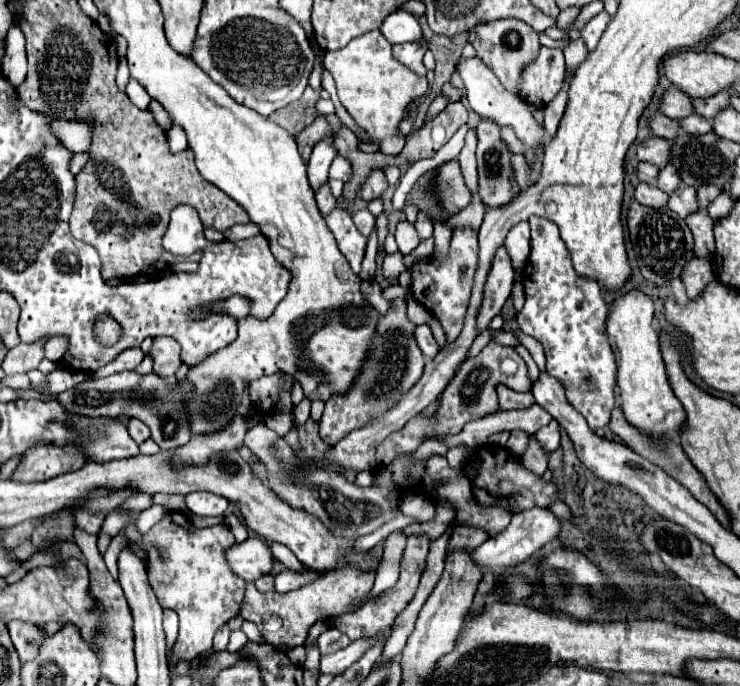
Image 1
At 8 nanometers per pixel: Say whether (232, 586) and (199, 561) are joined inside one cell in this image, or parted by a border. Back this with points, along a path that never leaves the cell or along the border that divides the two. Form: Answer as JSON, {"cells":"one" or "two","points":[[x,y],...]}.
{"cells":"one","points":[[207,562]]}

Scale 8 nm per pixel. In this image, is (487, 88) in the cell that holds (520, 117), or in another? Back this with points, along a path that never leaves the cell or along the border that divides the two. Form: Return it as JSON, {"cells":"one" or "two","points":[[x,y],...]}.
{"cells":"one","points":[[503,106]]}

